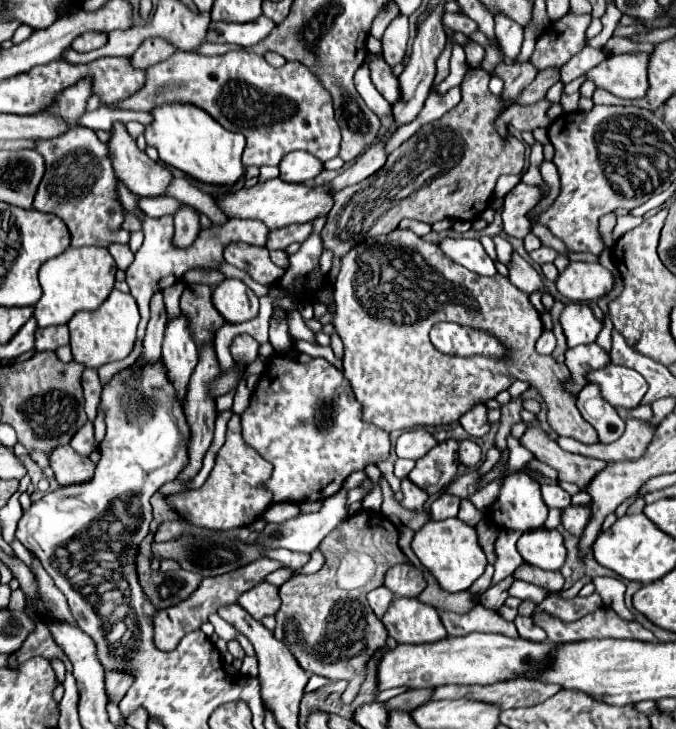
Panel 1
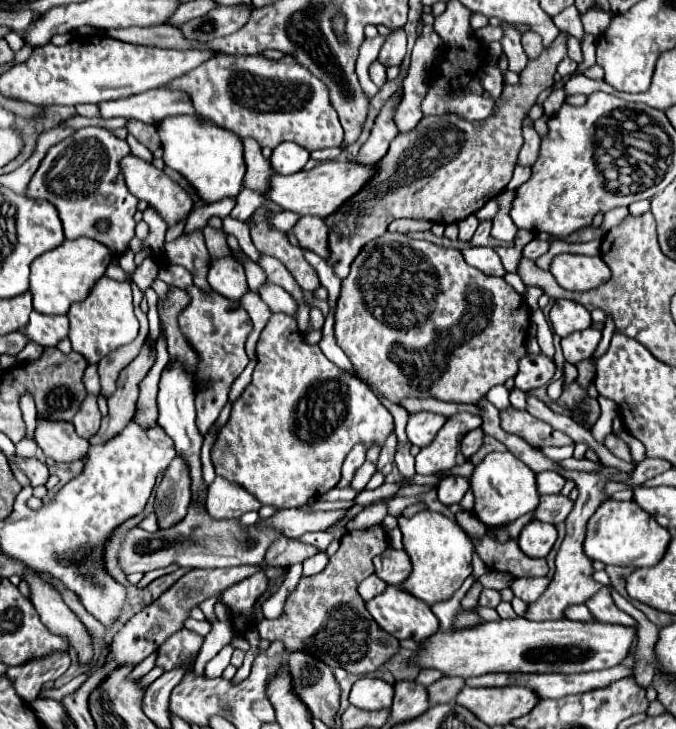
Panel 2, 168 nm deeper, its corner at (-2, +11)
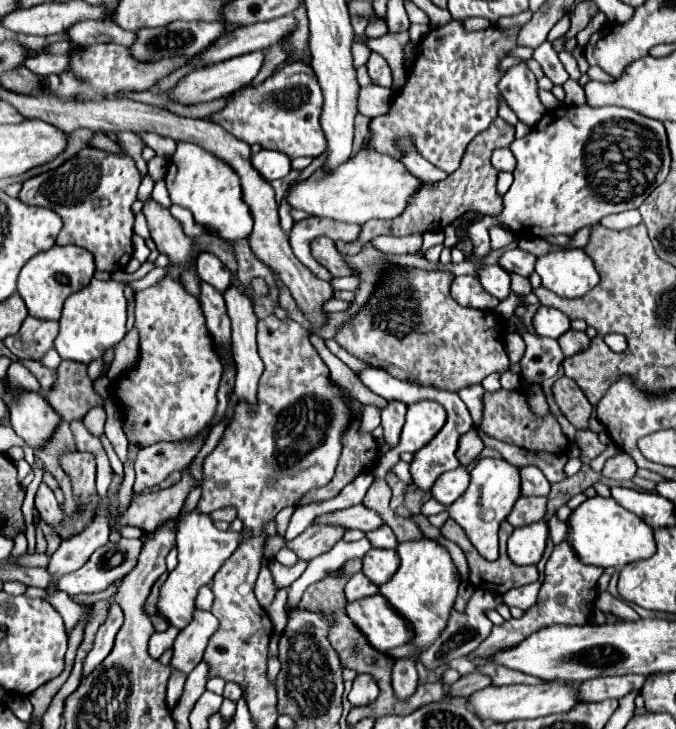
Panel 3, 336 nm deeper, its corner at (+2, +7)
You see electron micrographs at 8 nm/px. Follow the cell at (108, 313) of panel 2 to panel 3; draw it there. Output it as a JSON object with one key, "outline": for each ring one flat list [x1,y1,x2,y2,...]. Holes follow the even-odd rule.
{"outline":[[92,279,84,289,72,293,60,317,60,333,56,337,56,351,62,359,90,363,104,355,106,349,112,349,120,343,126,335,126,297,124,297,124,283,114,279,98,281]]}

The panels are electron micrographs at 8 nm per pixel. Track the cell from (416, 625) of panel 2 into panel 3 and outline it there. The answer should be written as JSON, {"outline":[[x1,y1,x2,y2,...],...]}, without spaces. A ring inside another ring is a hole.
{"outline":[[372,595,348,605,348,617,366,633,374,649,390,651,414,639,414,631,400,613,392,609,384,595]]}

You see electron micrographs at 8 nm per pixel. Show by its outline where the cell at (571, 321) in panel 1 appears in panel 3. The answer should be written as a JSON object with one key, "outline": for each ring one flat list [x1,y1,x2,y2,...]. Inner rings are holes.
{"outline":[[540,307,534,315,534,329,540,337,558,339,566,331,570,331,570,317,554,307]]}

